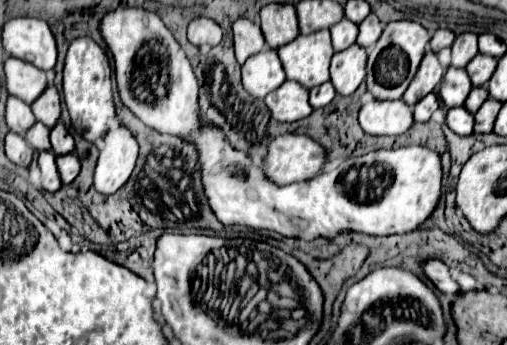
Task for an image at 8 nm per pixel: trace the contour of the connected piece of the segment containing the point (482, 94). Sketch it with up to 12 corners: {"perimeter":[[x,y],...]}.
{"perimeter":[[484,86],[472,88],[466,110],[478,112],[478,108],[488,100]]}

